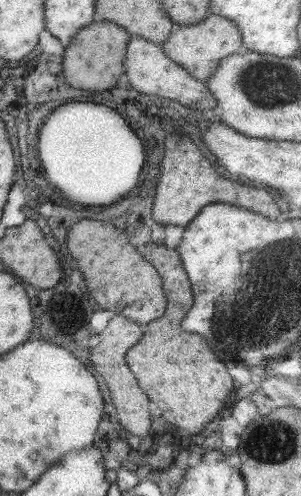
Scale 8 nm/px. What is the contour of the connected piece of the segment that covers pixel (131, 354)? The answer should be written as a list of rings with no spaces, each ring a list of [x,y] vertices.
[[[147,243],[143,257],[157,269],[161,277],[167,307],[159,321],[147,324],[147,332],[143,334],[145,337],[137,341],[137,349],[133,345],[127,351],[125,361],[141,391],[161,409],[161,417],[167,423],[185,429],[189,435],[195,435],[221,409],[225,397],[233,389],[231,377],[225,373],[225,367],[211,355],[207,343],[199,335],[181,331],[181,321],[193,306],[193,296],[179,253],[175,248]]]

